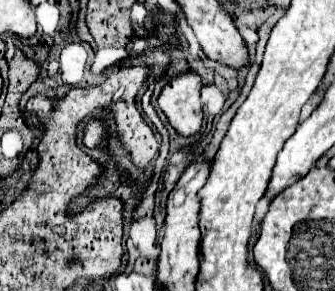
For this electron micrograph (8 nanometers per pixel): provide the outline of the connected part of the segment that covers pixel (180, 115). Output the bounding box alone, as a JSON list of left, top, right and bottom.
[159,74,203,136]

